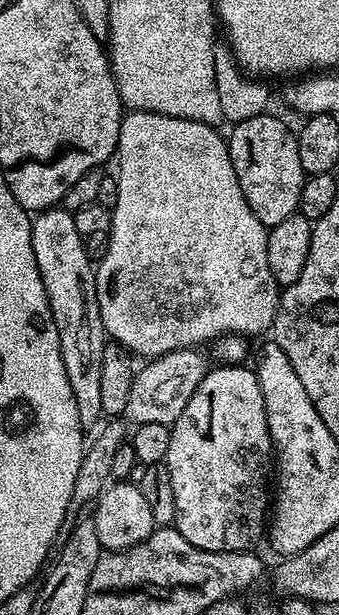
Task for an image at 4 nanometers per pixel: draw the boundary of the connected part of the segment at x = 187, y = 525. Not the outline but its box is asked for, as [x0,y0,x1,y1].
[167,364,274,553]

